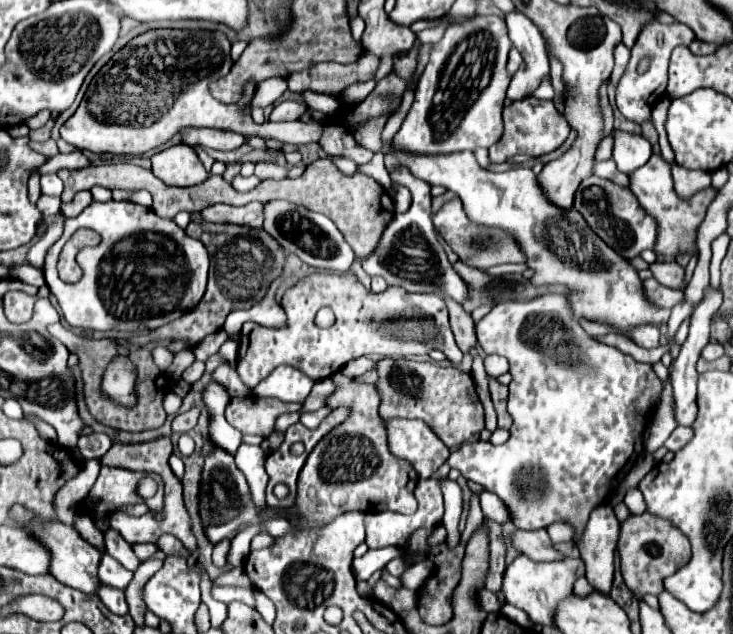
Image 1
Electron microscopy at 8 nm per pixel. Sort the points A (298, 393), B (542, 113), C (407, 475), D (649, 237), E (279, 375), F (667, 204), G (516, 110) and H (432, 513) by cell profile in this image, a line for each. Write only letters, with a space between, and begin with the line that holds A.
A E
B G
C
D
F
H

